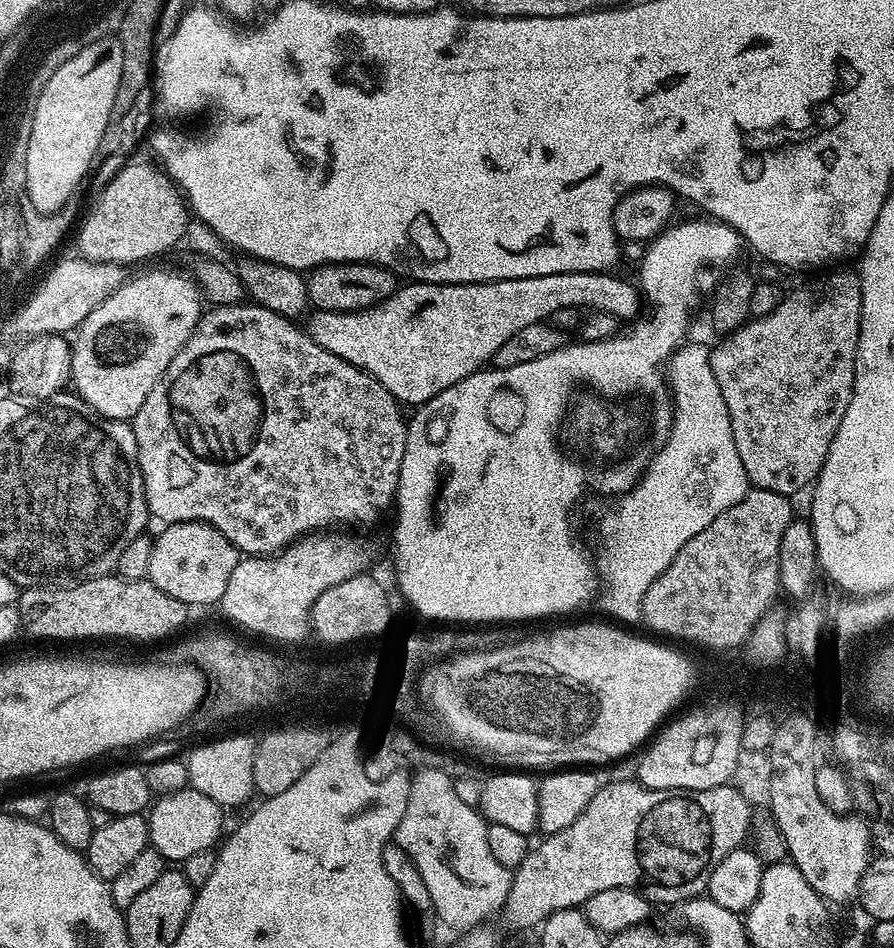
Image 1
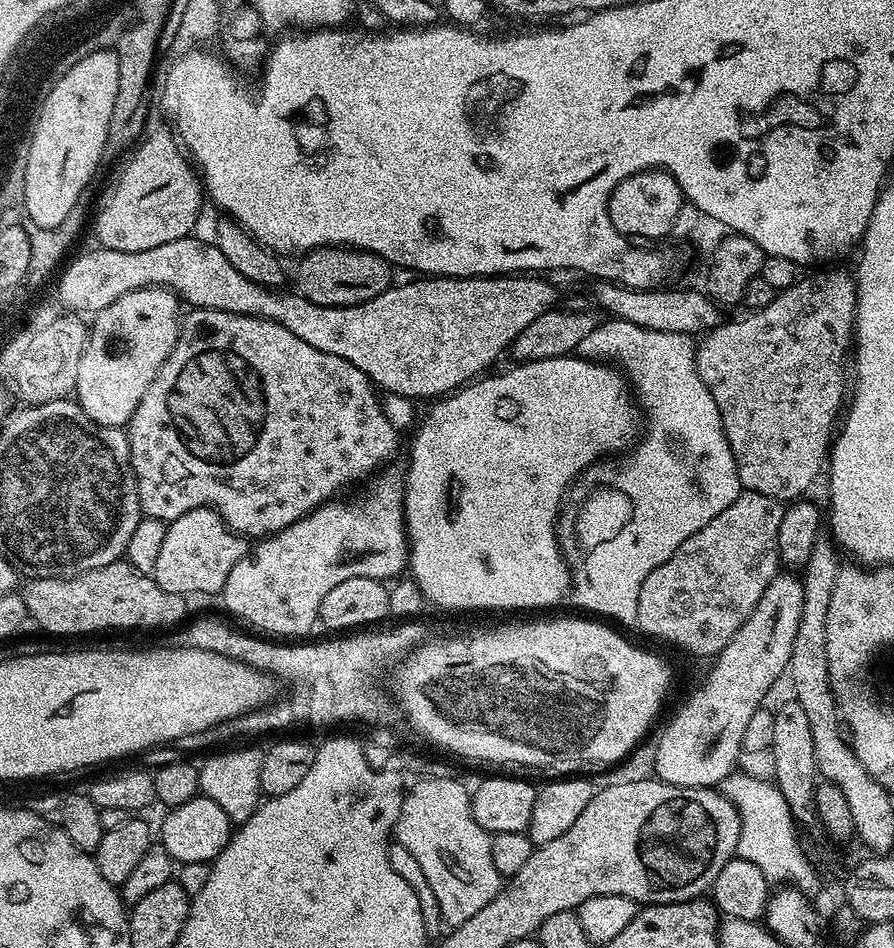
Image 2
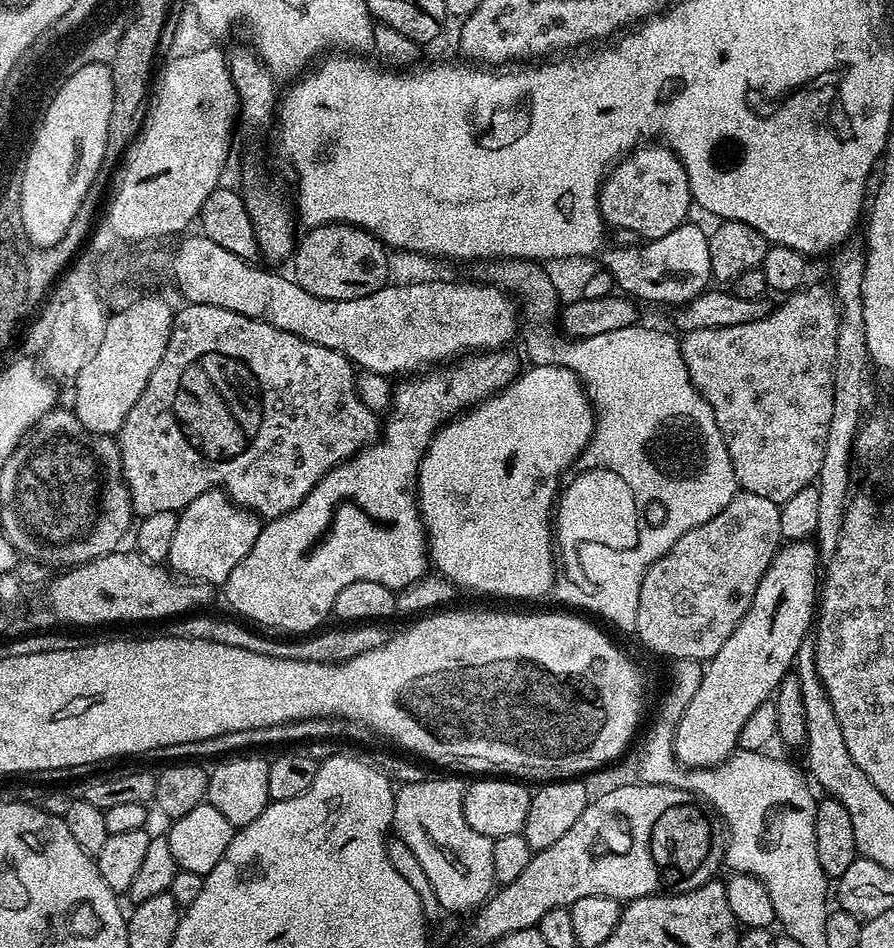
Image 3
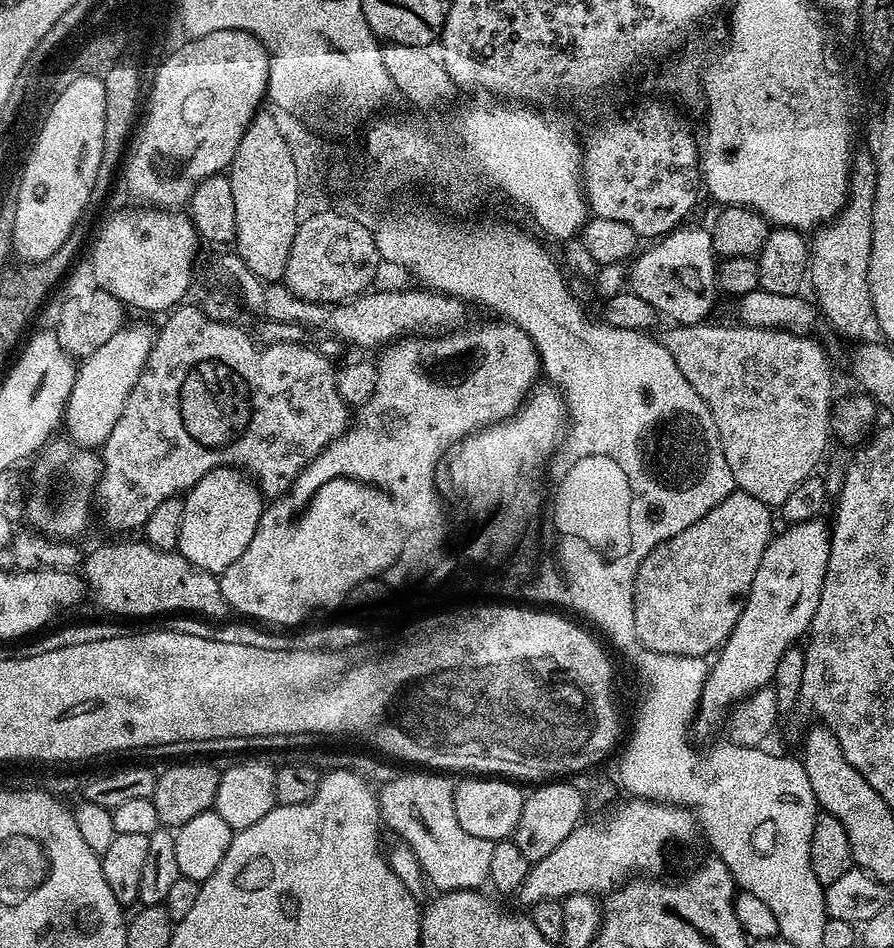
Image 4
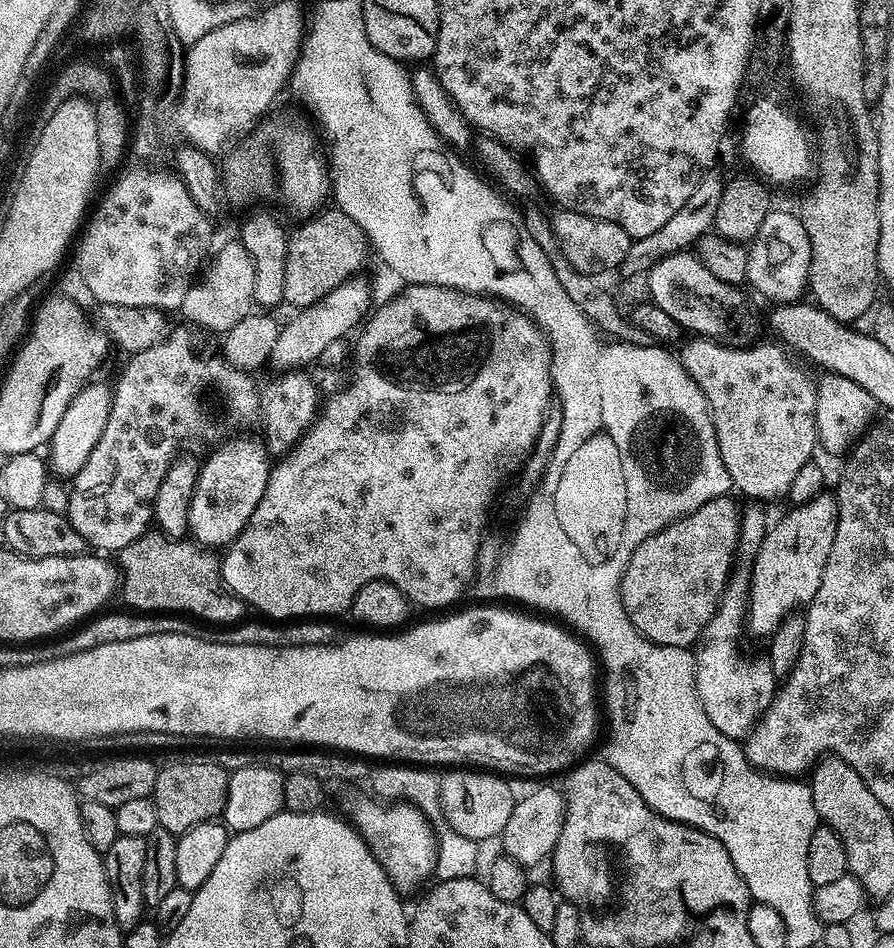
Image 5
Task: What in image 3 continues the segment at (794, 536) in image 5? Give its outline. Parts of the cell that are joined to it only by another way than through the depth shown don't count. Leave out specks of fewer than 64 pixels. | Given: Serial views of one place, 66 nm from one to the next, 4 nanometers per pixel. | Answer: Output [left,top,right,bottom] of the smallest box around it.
[673,539,818,768]

